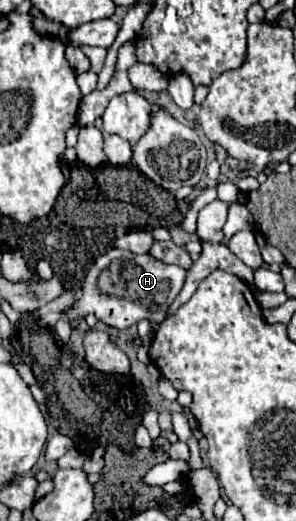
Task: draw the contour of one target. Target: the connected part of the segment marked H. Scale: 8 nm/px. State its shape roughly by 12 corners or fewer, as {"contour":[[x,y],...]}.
{"contour":[[114,247],[64,313],[114,329],[162,321],[186,271]]}

